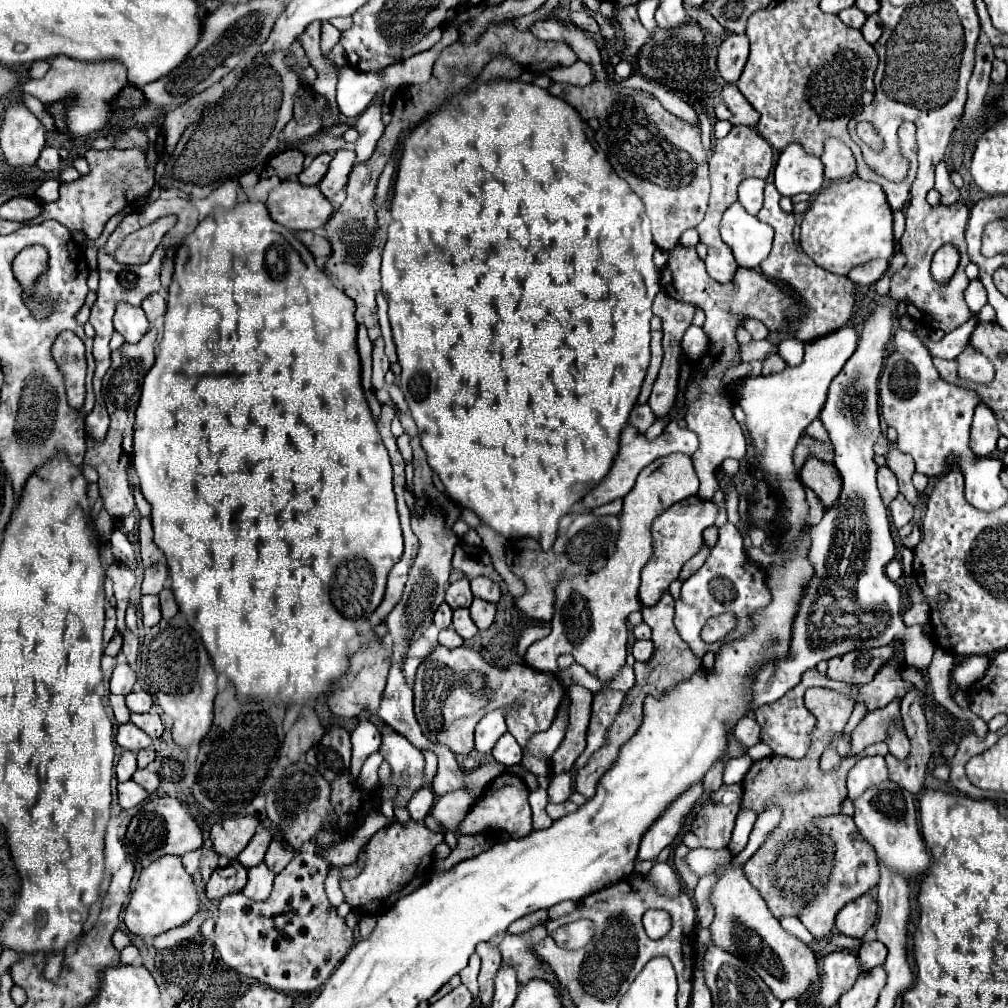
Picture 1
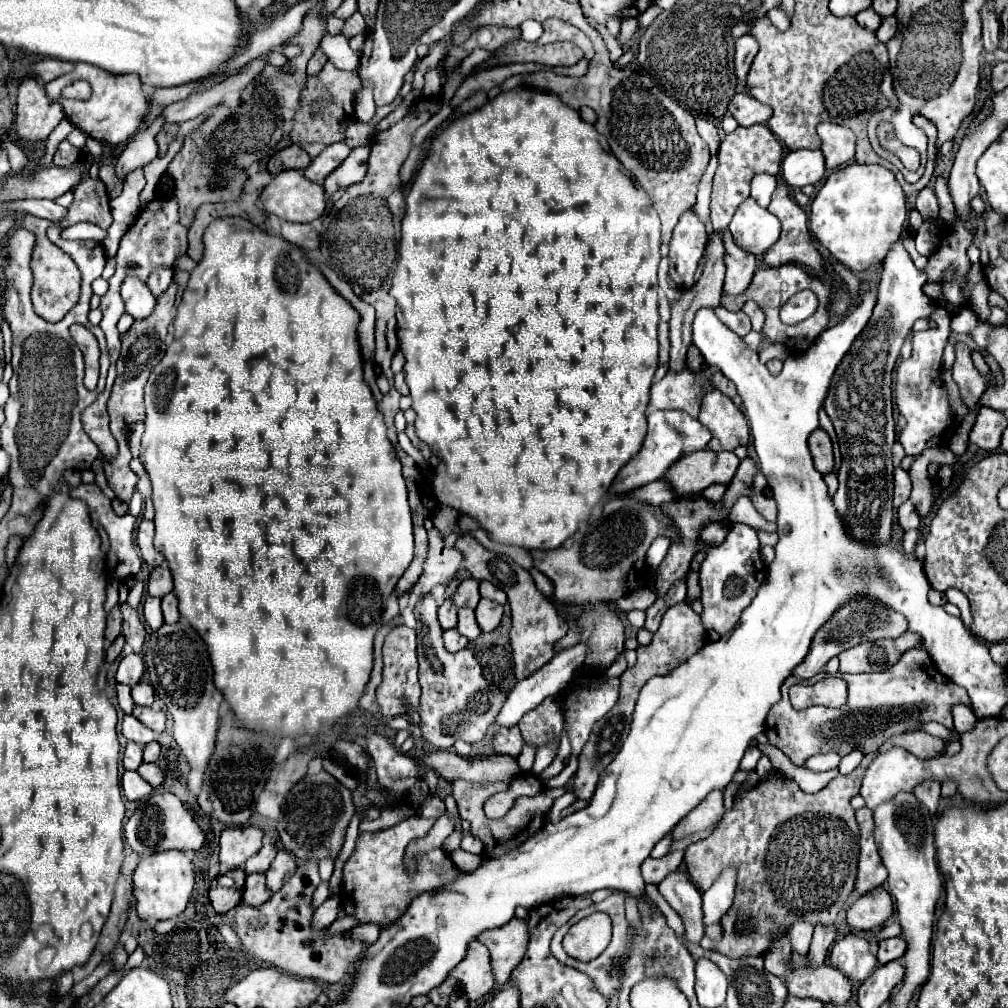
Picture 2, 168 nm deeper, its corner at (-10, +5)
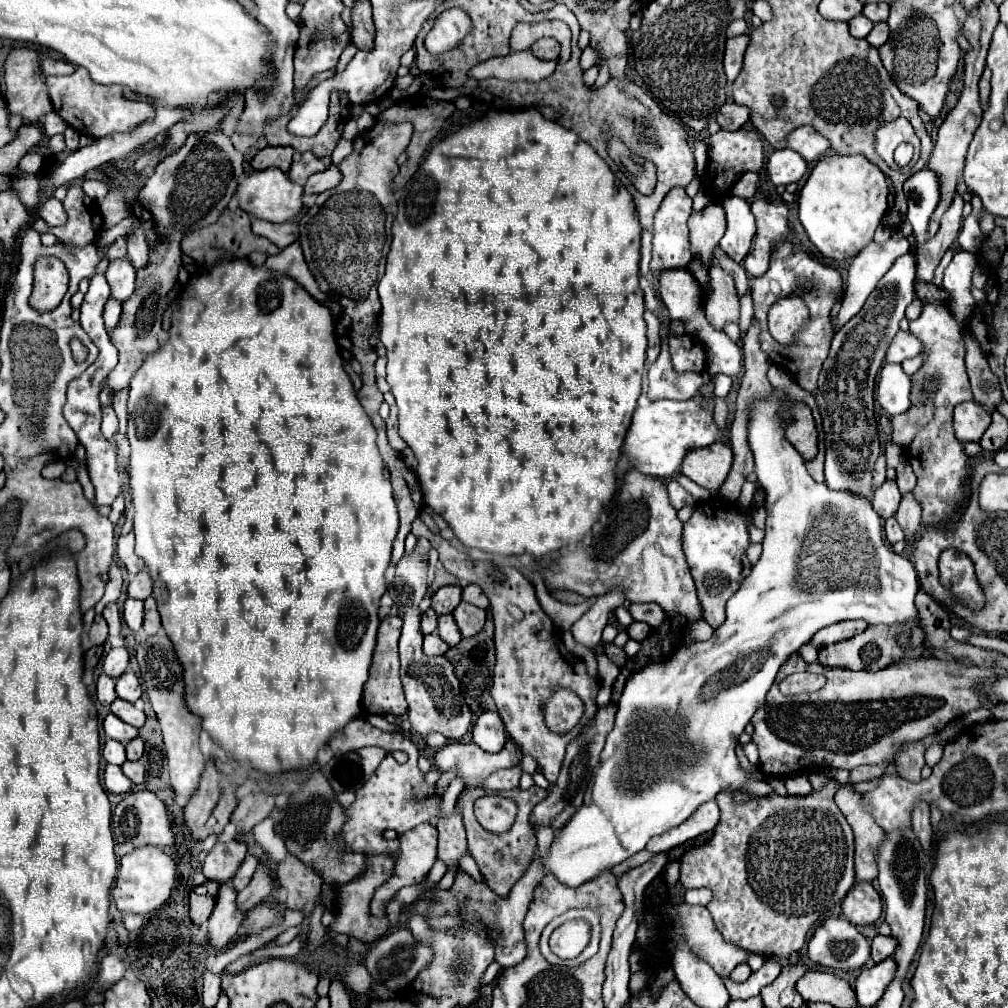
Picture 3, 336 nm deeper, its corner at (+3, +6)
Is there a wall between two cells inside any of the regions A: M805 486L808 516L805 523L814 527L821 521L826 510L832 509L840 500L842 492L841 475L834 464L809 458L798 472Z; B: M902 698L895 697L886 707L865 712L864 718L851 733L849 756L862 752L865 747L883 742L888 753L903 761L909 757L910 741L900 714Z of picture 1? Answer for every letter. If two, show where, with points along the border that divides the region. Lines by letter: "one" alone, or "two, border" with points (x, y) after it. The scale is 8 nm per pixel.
A: two, border (805, 487), (808, 487), (816, 495), (823, 506), (822, 510), (824, 512)
B: two, border (900, 716), (898, 715), (886, 725), (883, 742)

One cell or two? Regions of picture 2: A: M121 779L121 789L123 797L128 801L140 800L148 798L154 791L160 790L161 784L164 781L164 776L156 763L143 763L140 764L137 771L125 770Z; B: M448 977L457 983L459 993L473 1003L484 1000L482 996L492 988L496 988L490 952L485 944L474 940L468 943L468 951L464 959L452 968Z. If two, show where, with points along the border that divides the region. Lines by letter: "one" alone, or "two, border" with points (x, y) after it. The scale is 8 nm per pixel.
A: two, border (137, 771), (145, 781), (155, 790)
B: one

